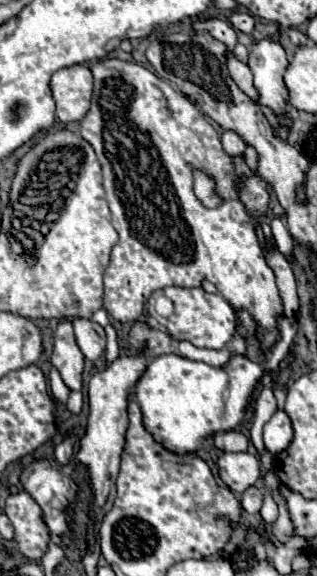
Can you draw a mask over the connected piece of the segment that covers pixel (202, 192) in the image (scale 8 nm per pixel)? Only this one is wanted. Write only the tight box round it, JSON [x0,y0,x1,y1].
[194,171,220,207]

